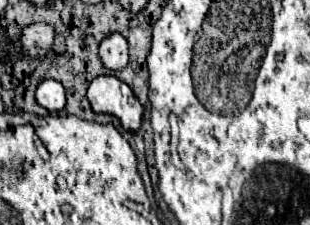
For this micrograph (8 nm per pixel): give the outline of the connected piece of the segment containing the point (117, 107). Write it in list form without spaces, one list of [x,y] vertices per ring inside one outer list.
[[[103,75],[93,79],[87,89],[87,99],[95,113],[107,113],[119,119],[125,131],[135,133],[139,129],[143,117],[143,105],[133,95],[129,85],[125,85],[117,77]]]

